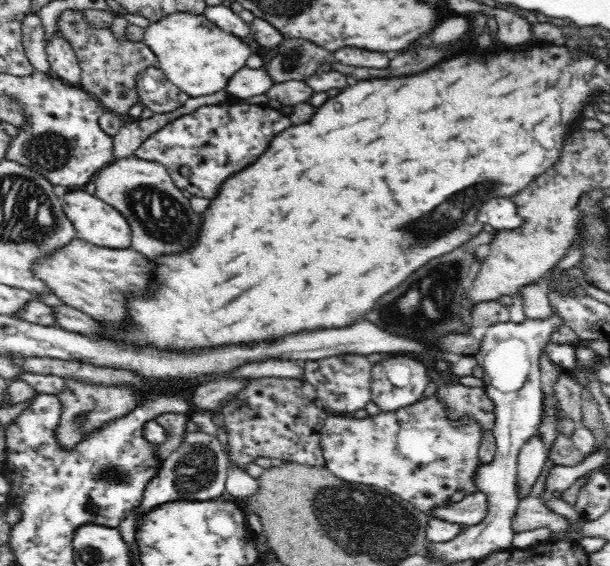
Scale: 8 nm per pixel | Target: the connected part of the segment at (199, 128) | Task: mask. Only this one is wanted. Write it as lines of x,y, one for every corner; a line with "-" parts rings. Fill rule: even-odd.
224,101
218,105
204,105
194,113
170,121
164,129
149,135
134,151
134,156
161,163
180,190
186,189
202,199
212,199
224,179
256,161
274,137
292,125
277,105
226,104
-
181,165
191,167
189,178
178,172

